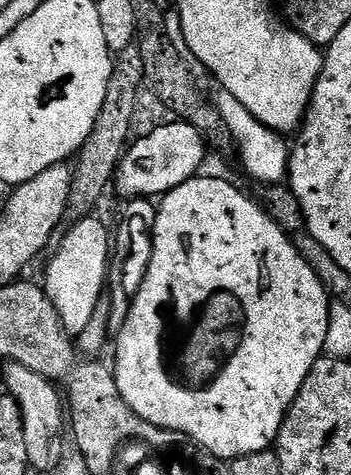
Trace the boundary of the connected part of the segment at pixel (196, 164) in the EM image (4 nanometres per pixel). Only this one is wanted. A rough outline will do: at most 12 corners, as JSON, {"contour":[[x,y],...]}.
{"contour":[[191,124],[135,140],[119,163],[127,198],[159,198],[194,180],[203,136]]}

